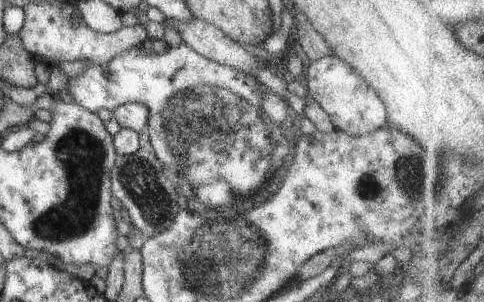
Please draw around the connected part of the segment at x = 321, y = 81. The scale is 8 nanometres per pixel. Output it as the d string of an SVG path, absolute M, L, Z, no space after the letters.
M332 54L310 62L307 79L309 94L328 113L336 129L352 136L360 136L388 126L386 103L357 70L347 62L341 61L336 55Z

